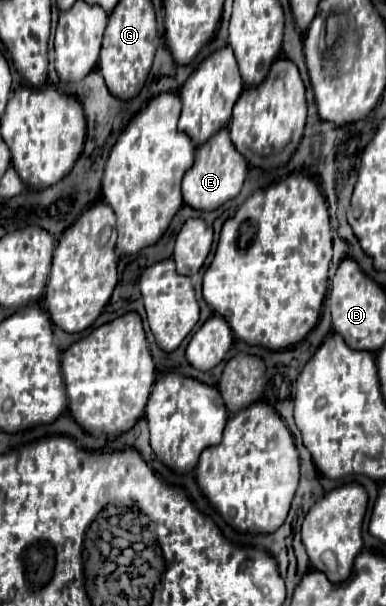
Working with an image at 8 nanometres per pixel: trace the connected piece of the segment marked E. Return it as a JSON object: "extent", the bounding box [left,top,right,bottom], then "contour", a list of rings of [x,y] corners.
{"extent":[182,128,248,210],"contour":[[[224,128],[220,130],[220,134],[214,134],[208,142],[204,142],[204,146],[196,148],[194,166],[188,170],[188,174],[184,174],[182,180],[184,202],[198,210],[214,210],[222,206],[226,200],[238,196],[246,172],[248,172],[246,158],[236,150],[236,146],[232,146],[232,140],[228,138],[228,130]]]}

